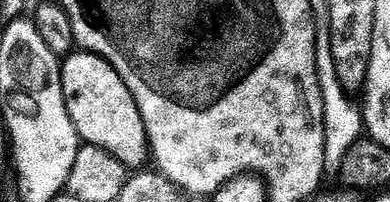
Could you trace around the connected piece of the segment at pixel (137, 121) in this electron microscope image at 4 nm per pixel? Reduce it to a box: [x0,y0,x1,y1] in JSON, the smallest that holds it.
[60,52,150,172]

